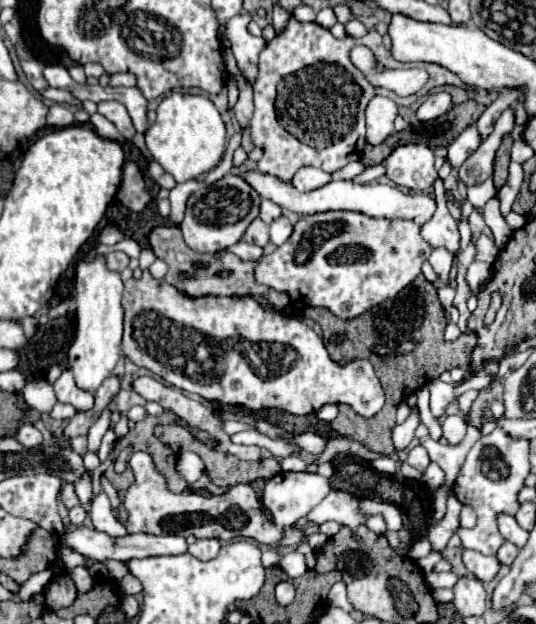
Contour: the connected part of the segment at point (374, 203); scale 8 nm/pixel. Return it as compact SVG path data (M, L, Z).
M245 170L241 174L241 178L261 198L269 198L275 204L279 204L281 208L287 208L301 216L327 212L327 210L353 210L353 212L361 212L371 218L405 218L405 220L413 220L415 224L425 224L425 220L429 220L429 216L433 216L433 198L429 194L405 194L397 186L387 186L387 184L379 184L379 182L357 184L351 180L339 180L339 182L329 182L311 192L299 192L293 184L283 182L277 176L265 174L259 170Z

